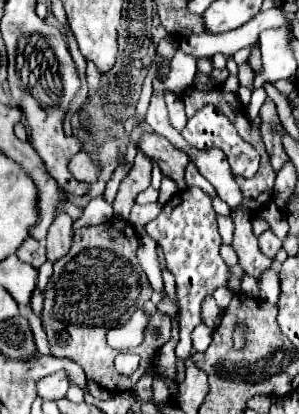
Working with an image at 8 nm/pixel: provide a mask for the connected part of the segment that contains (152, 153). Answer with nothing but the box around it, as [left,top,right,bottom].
[136,134,190,188]

